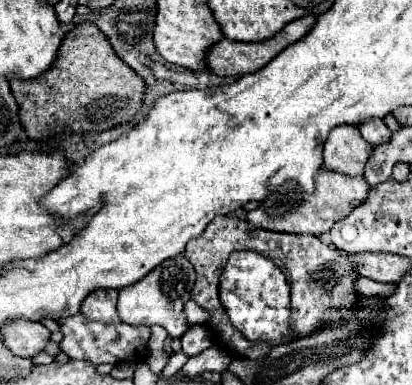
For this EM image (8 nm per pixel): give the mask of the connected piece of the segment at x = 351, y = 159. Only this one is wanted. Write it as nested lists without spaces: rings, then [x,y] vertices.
[[[336,126],[324,144],[324,168],[348,176],[362,176],[370,150],[372,144],[358,134],[356,126]]]

